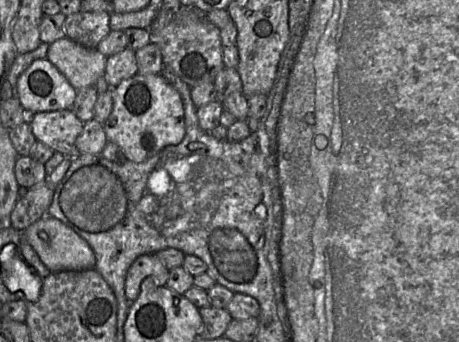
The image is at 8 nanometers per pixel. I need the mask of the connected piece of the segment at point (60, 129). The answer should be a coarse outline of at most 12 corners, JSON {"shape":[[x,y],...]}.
{"shape":[[68,109],[35,113],[37,141],[73,160],[84,123]]}

